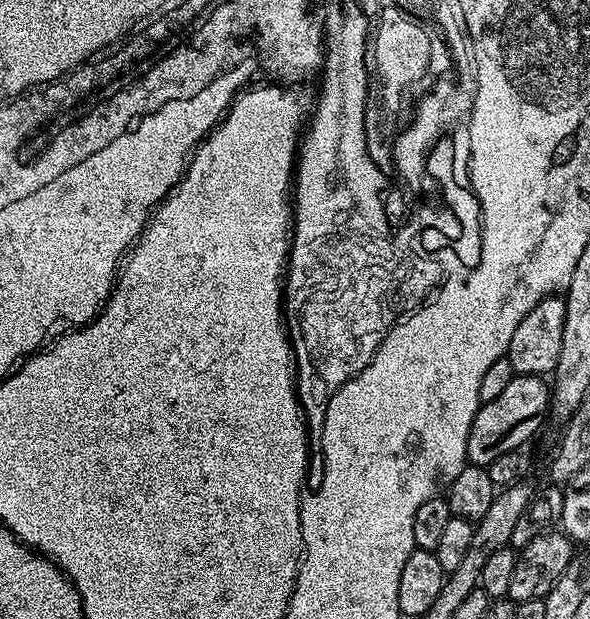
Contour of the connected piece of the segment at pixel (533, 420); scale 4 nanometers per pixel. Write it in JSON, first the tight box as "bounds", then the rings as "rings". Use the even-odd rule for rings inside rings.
{"bounds":[465,375,551,467],"rings":[[[517,375],[511,380],[509,387],[505,387],[505,391],[501,391],[501,395],[497,395],[497,399],[480,404],[479,410],[471,418],[471,430],[465,446],[465,457],[470,464],[486,467],[493,463],[493,459],[505,455],[505,451],[523,449],[526,446],[526,441],[542,427],[543,420],[548,420],[549,417],[551,390],[548,382],[543,381],[546,380],[542,376]]]}

